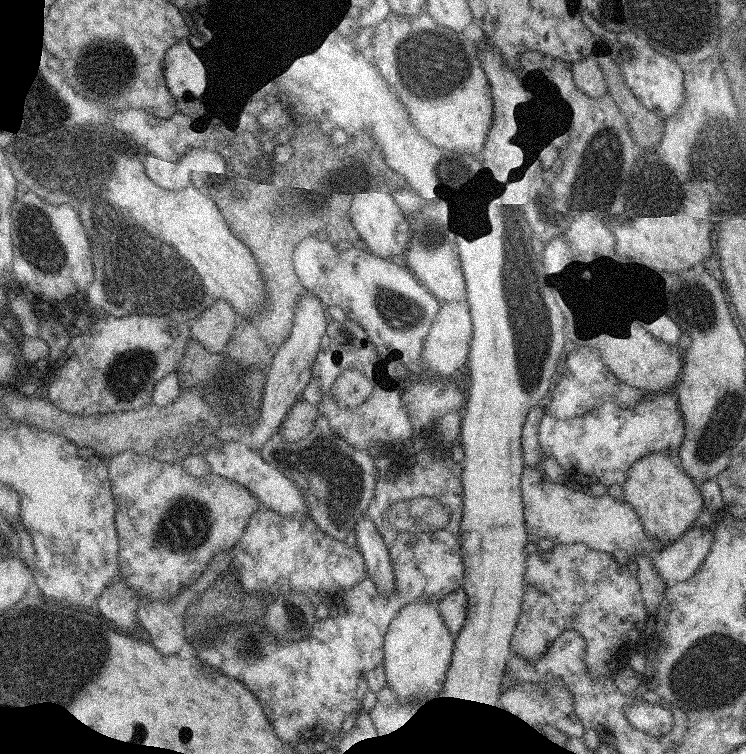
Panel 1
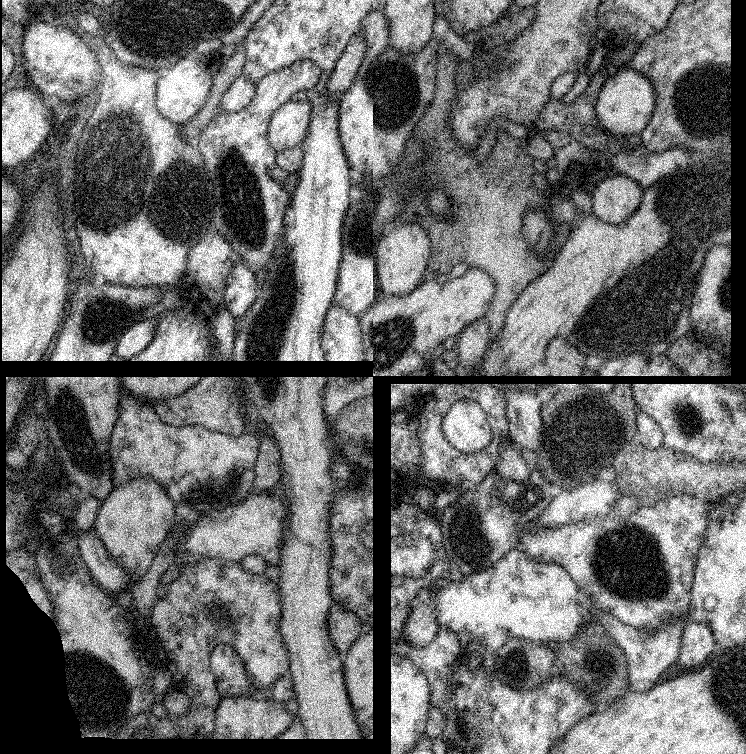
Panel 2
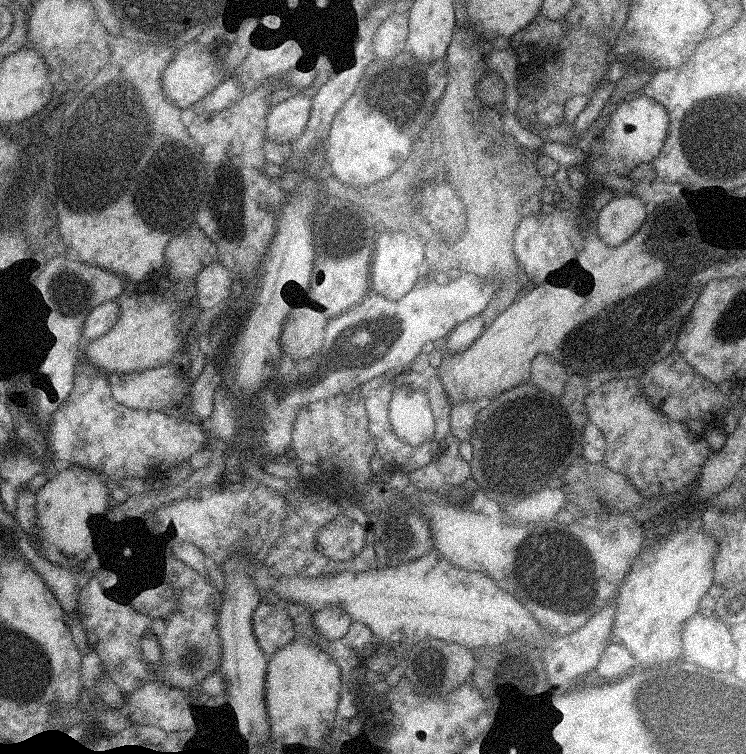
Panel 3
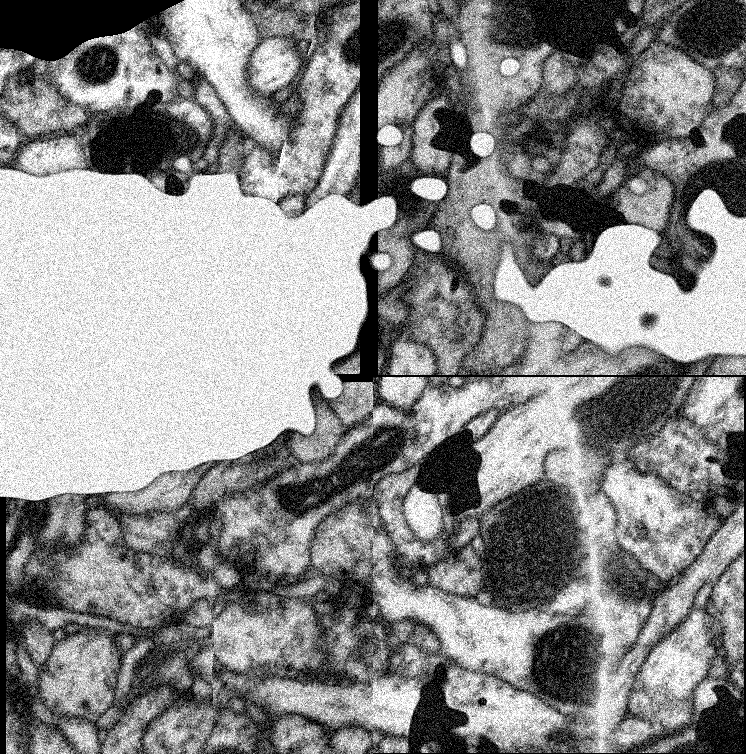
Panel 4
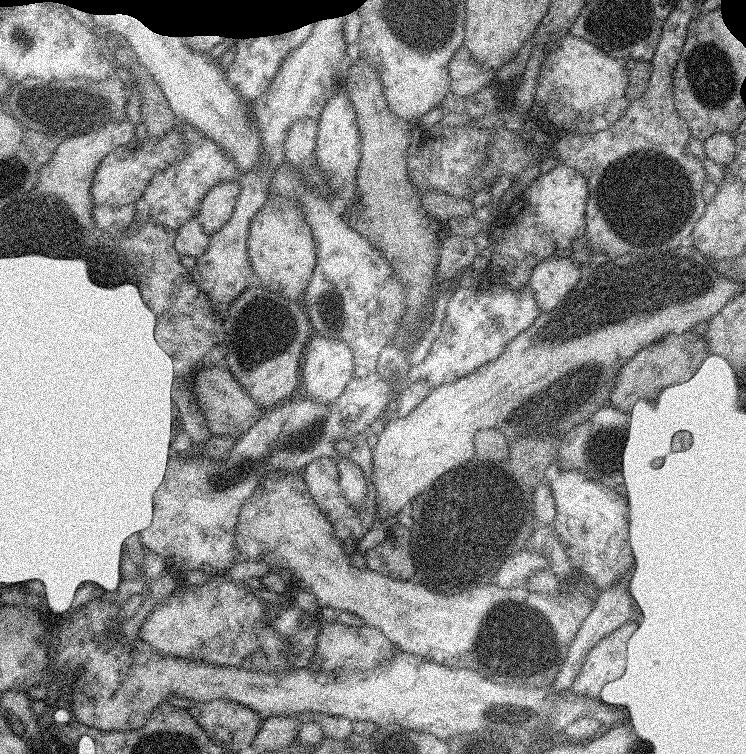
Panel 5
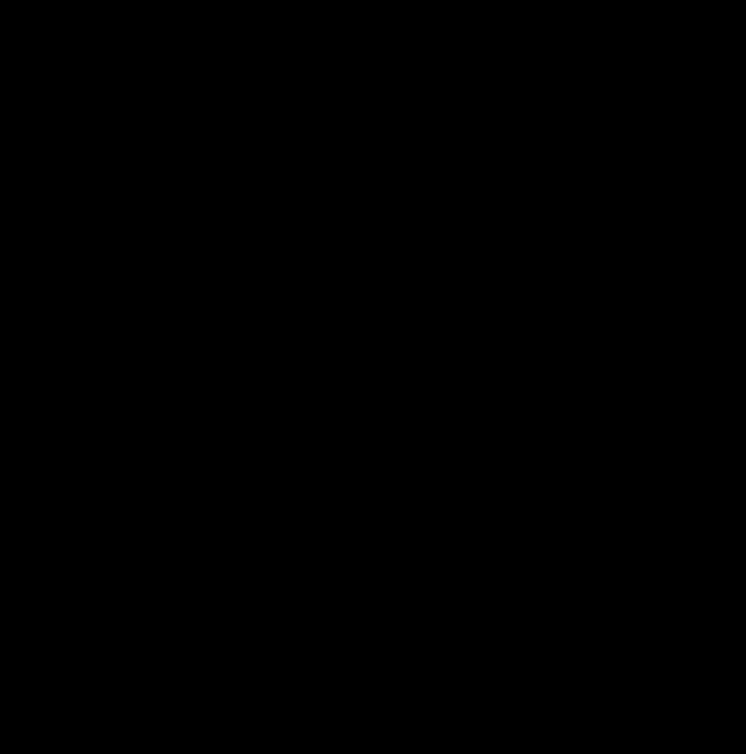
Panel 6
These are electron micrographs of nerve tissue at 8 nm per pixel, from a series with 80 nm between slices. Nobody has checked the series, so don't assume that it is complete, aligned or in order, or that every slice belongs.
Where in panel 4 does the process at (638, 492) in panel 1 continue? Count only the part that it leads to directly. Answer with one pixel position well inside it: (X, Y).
(79, 681)

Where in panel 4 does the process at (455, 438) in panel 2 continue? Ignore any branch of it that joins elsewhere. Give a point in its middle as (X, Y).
(422, 511)

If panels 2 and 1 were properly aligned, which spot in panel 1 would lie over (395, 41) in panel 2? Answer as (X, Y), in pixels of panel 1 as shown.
(420, 13)

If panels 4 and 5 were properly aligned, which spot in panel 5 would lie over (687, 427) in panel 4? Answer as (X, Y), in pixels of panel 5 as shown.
(617, 421)

